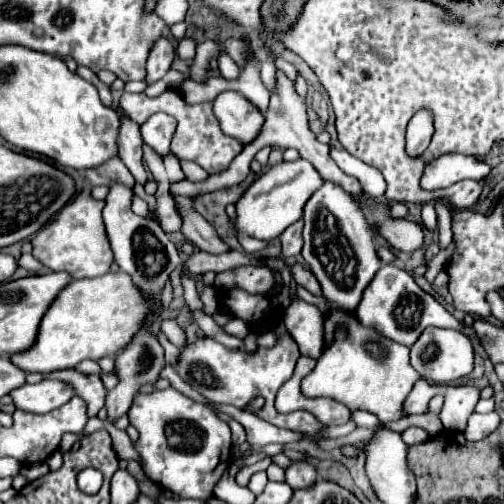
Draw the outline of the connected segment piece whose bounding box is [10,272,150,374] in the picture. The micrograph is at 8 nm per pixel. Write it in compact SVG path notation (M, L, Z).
M104 274L98 278L82 278L70 282L46 310L34 346L10 356L10 362L26 372L48 374L54 370L64 370L64 364L78 364L86 358L100 360L104 356L114 356L120 352L134 330L150 314L150 304L138 294L136 286L130 282L128 274Z

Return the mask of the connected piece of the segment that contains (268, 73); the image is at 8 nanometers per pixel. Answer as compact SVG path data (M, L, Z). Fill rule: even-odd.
M272 60L262 62L262 82L268 86L268 90L274 90L274 74L276 74L276 66Z

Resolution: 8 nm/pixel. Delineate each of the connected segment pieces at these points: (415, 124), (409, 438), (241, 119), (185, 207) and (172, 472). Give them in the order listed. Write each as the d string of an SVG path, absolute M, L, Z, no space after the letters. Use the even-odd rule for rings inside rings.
M420 110L408 124L406 130L406 152L408 156L420 156L432 138L432 118L426 114L426 110Z
M411 426L401 433L401 437L407 446L425 442L429 435L420 427Z
M222 92L214 100L214 114L226 136L250 144L262 130L264 116L240 92Z
M182 196L182 198L176 198L178 206L180 206L180 214L182 214L182 234L186 236L188 242L196 244L198 248L206 250L206 252L212 252L212 254L220 254L220 252L226 252L230 250L228 244L224 244L216 230L212 228L212 224L208 224L196 210L194 210L194 202L188 198L188 196Z
M174 388L156 390L150 394L138 394L134 398L132 408L128 410L130 424L140 432L134 448L140 454L142 468L150 476L154 484L158 484L164 490L170 490L178 494L180 498L210 498L216 482L222 478L224 470L232 464L232 438L230 438L230 426L208 406L194 402L192 398L184 396L182 392Z

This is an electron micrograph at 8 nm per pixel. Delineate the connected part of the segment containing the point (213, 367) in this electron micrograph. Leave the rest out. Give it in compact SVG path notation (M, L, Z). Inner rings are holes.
M282 322L276 324L276 332L282 334L282 342L278 342L278 346L274 346L274 348L266 348L266 350L258 348L254 354L246 354L244 350L228 350L226 346L222 346L220 342L216 342L212 338L200 338L200 340L196 340L192 344L184 344L180 348L180 356L178 356L178 362L174 368L182 380L186 380L196 392L200 392L204 398L208 398L212 402L246 408L254 396L262 396L266 400L266 404L258 412L260 418L264 418L266 422L270 422L274 426L290 428L290 430L298 430L308 436L314 436L316 428L320 430L322 424L316 422L316 418L310 412L296 410L290 414L280 414L274 408L276 392L286 380L290 380L296 360L300 356L296 342L290 340L290 334L286 334L286 328Z

